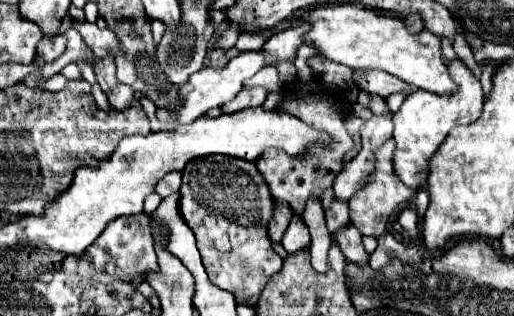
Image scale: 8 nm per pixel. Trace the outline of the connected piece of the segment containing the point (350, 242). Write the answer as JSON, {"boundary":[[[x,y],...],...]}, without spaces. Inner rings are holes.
{"boundary":[[[346,223],[332,237],[340,243],[340,249],[342,249],[344,257],[348,261],[352,261],[356,265],[366,265],[368,263],[368,253],[366,253],[366,249],[362,245],[362,235],[360,235],[360,231],[356,231],[356,227]]]}

